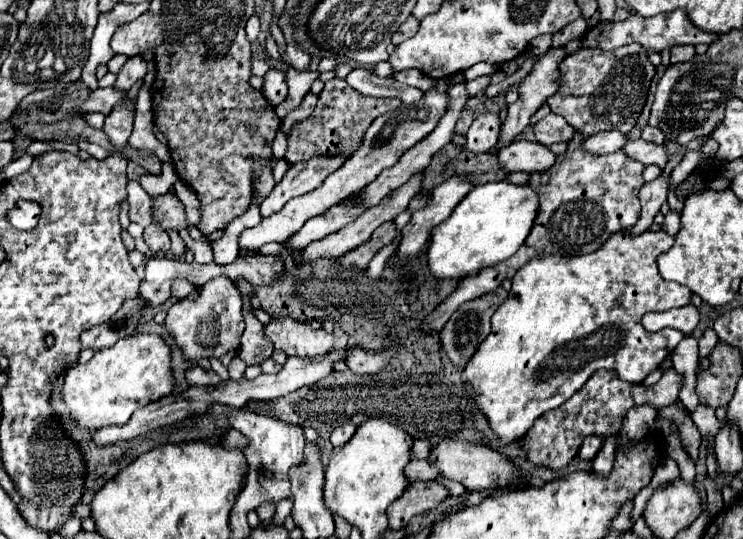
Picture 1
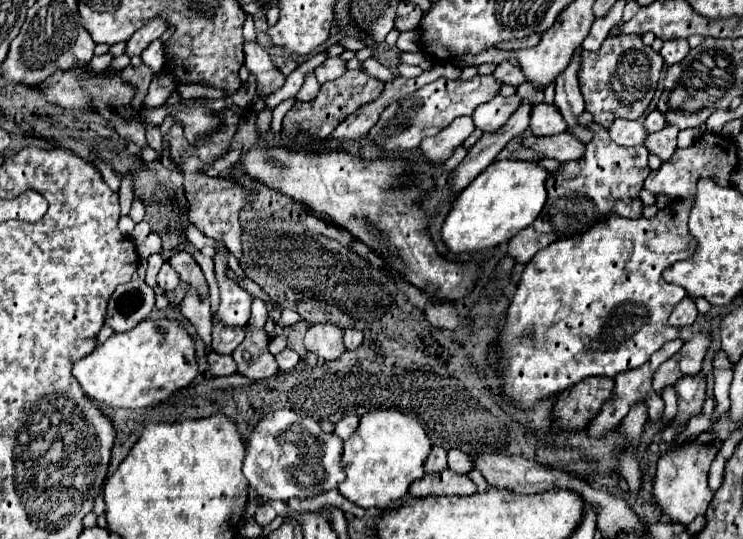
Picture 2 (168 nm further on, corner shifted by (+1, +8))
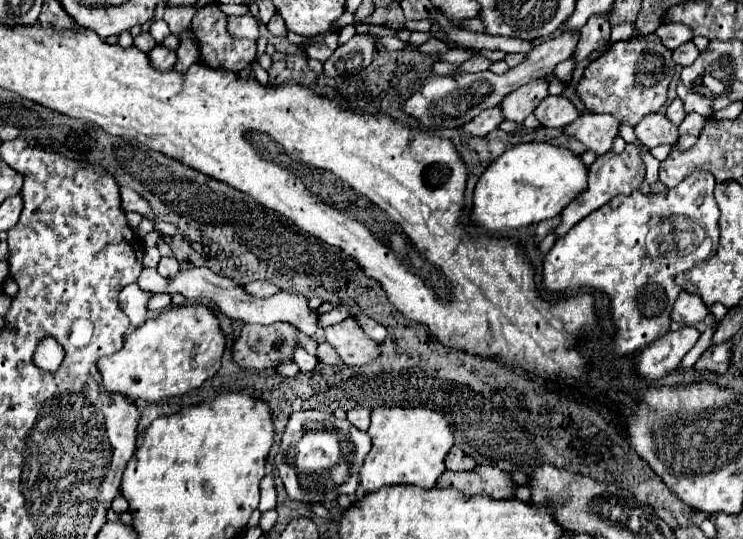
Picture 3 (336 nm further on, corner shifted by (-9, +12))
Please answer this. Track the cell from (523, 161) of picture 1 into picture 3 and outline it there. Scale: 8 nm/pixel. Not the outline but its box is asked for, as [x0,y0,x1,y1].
[566,114,622,154]

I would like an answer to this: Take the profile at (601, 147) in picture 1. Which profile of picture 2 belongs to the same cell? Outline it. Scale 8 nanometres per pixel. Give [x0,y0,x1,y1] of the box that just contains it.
[608,120,646,146]

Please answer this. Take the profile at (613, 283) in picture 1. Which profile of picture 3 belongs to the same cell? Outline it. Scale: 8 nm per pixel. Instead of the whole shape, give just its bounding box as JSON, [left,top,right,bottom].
[544,170,720,354]

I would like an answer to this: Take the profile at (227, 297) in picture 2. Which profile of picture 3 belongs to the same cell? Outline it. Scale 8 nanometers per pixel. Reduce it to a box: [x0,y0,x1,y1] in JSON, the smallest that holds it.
[244,280,278,298]

